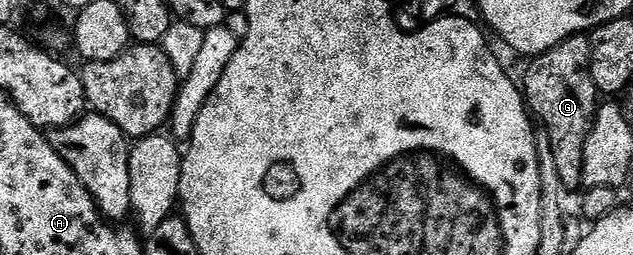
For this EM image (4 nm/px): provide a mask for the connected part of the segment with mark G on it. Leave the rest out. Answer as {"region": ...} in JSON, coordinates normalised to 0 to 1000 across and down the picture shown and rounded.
{"region":[[[910,133],[889,157],[889,173],[847,216],[837,243],[842,247],[829,275],[826,380],[840,459],[861,490],[858,518],[870,549],[883,706],[889,706],[894,749],[905,753],[921,714],[924,569],[946,412],[940,314],[934,298],[934,173],[926,137]]]}

